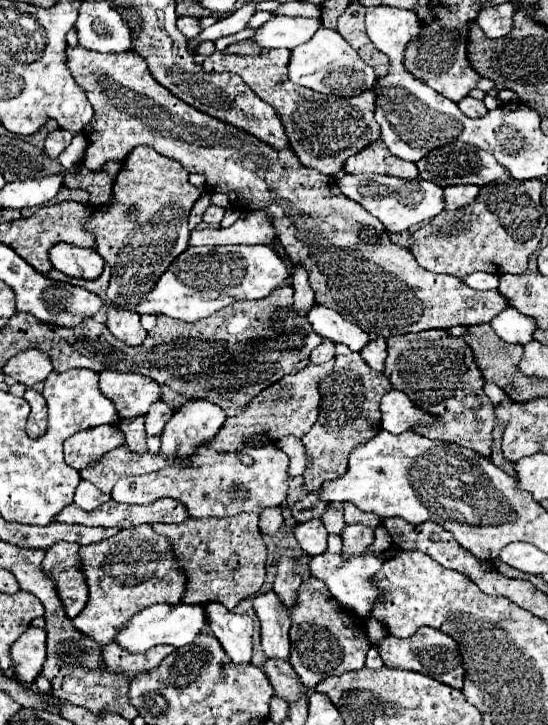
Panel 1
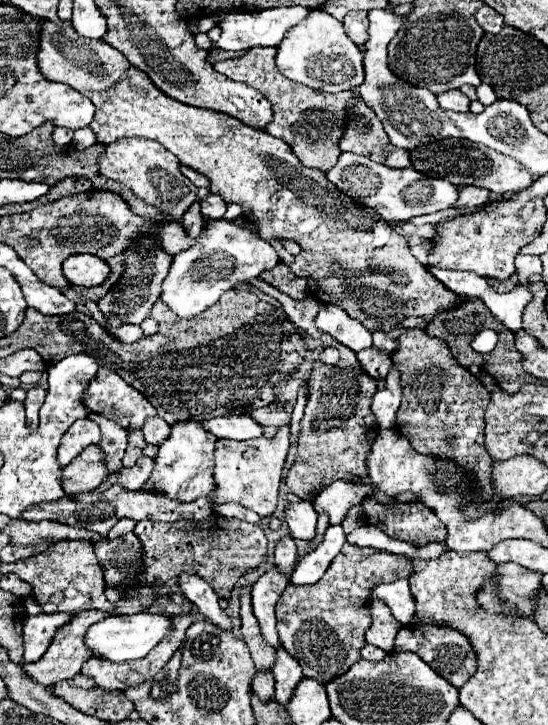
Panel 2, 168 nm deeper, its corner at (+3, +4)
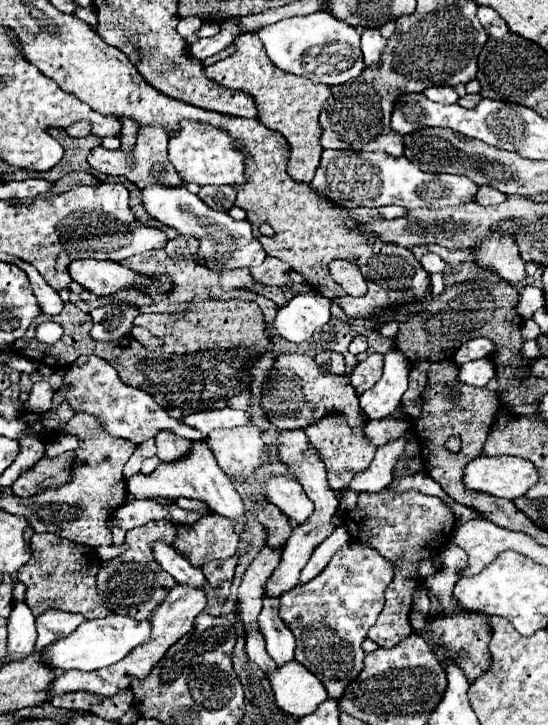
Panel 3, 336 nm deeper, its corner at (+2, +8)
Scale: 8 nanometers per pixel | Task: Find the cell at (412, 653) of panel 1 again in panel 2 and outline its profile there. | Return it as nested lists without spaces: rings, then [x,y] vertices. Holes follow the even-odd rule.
[[[406,625],[400,629],[400,633],[396,635],[396,645],[394,645],[396,653],[402,651],[412,651],[416,653],[422,661],[426,661],[438,675],[442,675],[446,681],[450,681],[456,689],[460,689],[476,671],[476,653],[470,647],[470,641],[462,635],[456,633],[450,627],[444,625]]]

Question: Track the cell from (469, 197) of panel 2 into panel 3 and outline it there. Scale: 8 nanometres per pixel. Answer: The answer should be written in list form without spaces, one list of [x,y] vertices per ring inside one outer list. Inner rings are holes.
[[[481,187],[477,193],[477,203],[479,205],[495,205],[495,203],[503,203],[507,199],[505,193],[493,189],[493,187]]]

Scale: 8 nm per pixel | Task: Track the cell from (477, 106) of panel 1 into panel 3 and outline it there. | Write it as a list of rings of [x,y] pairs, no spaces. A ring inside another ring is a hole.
[[[429,87],[423,91],[423,95],[435,103],[457,103],[459,99],[453,87]]]

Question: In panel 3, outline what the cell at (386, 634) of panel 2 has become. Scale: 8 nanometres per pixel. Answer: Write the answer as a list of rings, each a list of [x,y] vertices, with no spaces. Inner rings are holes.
[[[383,489],[379,493],[359,493],[357,507],[351,513],[345,513],[345,527],[351,535],[351,541],[375,549],[381,557],[395,565],[393,583],[385,591],[385,609],[377,617],[377,623],[369,629],[369,637],[379,647],[395,647],[413,633],[409,623],[411,601],[413,593],[423,587],[423,579],[417,575],[417,565],[421,559],[433,559],[437,549],[451,541],[455,515],[451,507],[439,497],[423,495],[419,491],[397,493]]]

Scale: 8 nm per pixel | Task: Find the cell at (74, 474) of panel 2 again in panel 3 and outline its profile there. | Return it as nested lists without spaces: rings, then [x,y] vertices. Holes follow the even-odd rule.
[[[63,453],[61,457],[43,457],[31,469],[23,471],[11,485],[11,493],[17,497],[31,497],[45,489],[55,489],[71,479],[71,457],[73,453]]]

